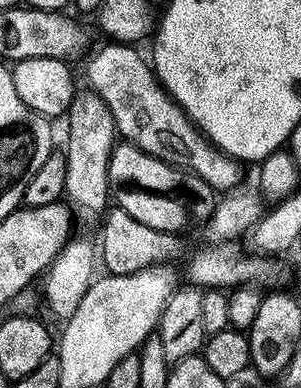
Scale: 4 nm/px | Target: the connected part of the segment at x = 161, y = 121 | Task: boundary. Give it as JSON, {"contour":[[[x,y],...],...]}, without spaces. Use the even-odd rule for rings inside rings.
{"contour":[[[109,41],[104,45],[106,47],[99,48],[84,60],[85,79],[89,82],[86,83],[88,90],[107,105],[117,125],[118,136],[159,161],[192,171],[217,193],[229,193],[240,188],[242,164],[225,155],[202,135],[189,120],[189,114],[165,92],[150,60],[146,56],[144,59],[137,52],[138,48],[128,43]]]}

